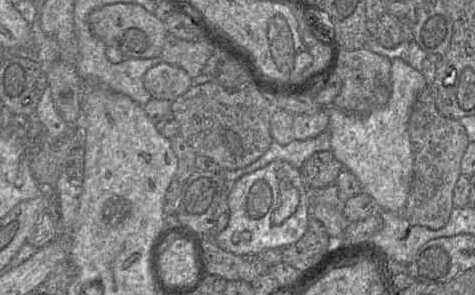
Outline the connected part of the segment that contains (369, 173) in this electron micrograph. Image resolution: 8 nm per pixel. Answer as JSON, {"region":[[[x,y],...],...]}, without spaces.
{"region":[[[395,58],[391,63],[391,95],[383,107],[368,114],[351,114],[333,105],[323,107],[329,114],[328,130],[335,158],[358,179],[377,208],[401,213],[405,207],[413,178],[414,157],[408,131],[413,104],[426,80],[406,61]]]}

